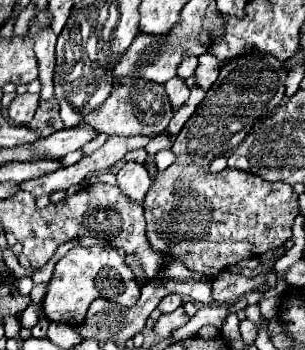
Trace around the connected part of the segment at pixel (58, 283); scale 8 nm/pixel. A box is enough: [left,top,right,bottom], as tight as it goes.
[41,246,137,324]

